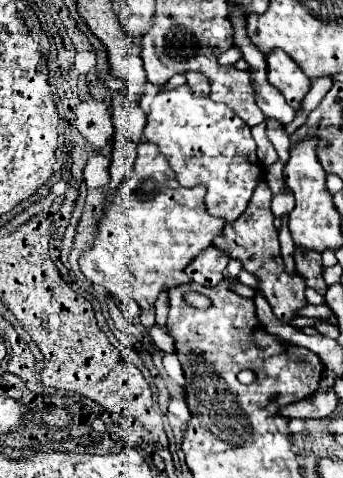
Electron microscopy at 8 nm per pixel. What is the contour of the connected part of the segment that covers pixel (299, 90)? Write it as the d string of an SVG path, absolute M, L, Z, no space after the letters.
M279 48L271 50L265 58L267 58L267 80L285 96L289 106L299 108L301 100L309 92L311 80Z

